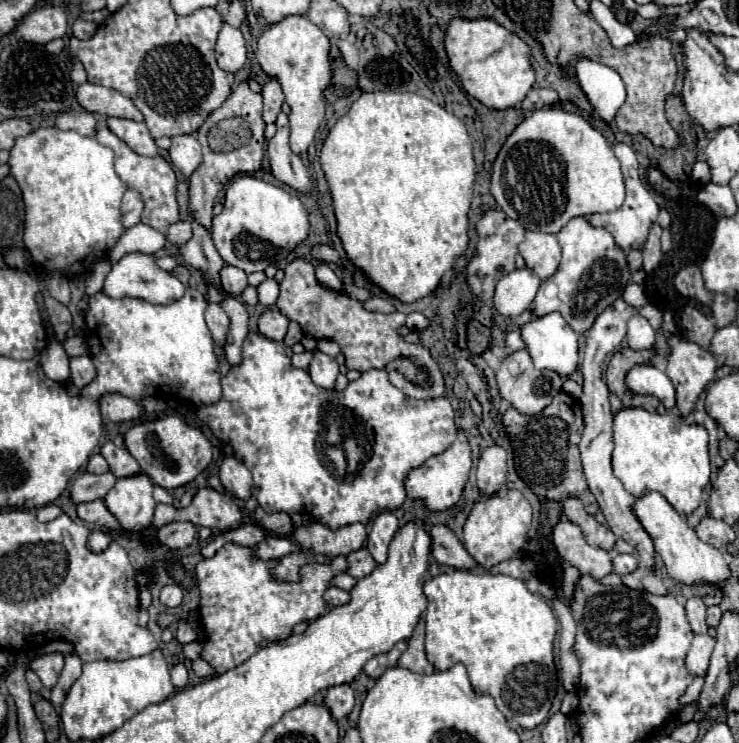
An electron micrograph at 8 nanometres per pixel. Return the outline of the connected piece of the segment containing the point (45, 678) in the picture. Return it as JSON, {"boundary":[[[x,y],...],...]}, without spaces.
{"boundary":[[[42,653],[30,661],[30,669],[34,669],[34,673],[40,677],[40,681],[46,689],[52,689],[56,685],[56,679],[58,679],[62,667],[64,667],[62,653]]]}

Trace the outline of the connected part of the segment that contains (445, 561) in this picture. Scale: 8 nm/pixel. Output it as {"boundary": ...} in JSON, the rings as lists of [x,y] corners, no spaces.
{"boundary":[[[436,525],[430,527],[432,535],[432,555],[440,565],[448,565],[454,569],[474,569],[476,561],[468,555],[464,545],[456,539],[456,535],[444,527]]]}

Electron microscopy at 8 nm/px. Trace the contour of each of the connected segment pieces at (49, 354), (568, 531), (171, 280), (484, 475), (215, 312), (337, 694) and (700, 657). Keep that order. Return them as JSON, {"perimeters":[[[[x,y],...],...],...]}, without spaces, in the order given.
{"perimeters":[[[[56,339],[48,341],[46,349],[40,353],[40,365],[52,381],[58,381],[58,383],[70,381],[70,357]]],[[[562,517],[554,527],[554,545],[558,555],[566,563],[580,569],[582,575],[602,579],[604,575],[610,575],[614,571],[612,555],[600,547],[588,545],[582,529],[566,517]]],[[[130,253],[112,265],[112,271],[108,273],[102,291],[108,293],[110,297],[138,297],[138,299],[146,299],[158,305],[166,305],[166,303],[178,301],[184,295],[184,289],[186,287],[176,277],[156,267],[156,259],[152,255]]],[[[490,445],[482,451],[476,471],[478,487],[484,495],[498,493],[506,481],[506,451],[500,445]]],[[[208,303],[208,307],[206,307],[206,323],[208,323],[208,329],[210,329],[214,341],[218,345],[224,345],[226,331],[230,327],[230,319],[228,319],[228,315],[222,311],[222,307],[218,303]]],[[[338,685],[326,691],[324,695],[324,707],[330,711],[332,719],[340,721],[344,719],[352,707],[354,707],[354,691],[350,689],[350,685]]],[[[694,635],[694,641],[690,645],[688,657],[686,657],[686,665],[688,671],[696,677],[696,675],[704,675],[710,663],[710,655],[714,649],[716,639],[710,635]]]]}

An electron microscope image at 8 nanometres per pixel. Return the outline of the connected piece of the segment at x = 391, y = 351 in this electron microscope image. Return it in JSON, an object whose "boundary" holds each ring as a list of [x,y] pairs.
{"boundary":[[[296,259],[286,267],[284,273],[286,275],[284,275],[284,281],[280,283],[280,295],[276,299],[276,305],[288,319],[296,321],[302,327],[306,337],[312,337],[316,341],[320,339],[336,341],[346,357],[346,367],[356,369],[360,373],[370,371],[370,369],[382,369],[398,357],[410,357],[418,367],[426,369],[430,385],[428,387],[412,385],[402,373],[396,373],[396,371],[390,373],[392,385],[414,399],[434,399],[434,397],[444,395],[442,373],[436,361],[430,357],[428,349],[424,349],[422,345],[406,343],[398,335],[398,327],[402,327],[406,321],[404,313],[398,313],[398,311],[396,313],[370,313],[362,307],[360,301],[354,301],[346,297],[344,293],[336,293],[322,287],[318,279],[314,277],[314,265],[310,261]]]}

